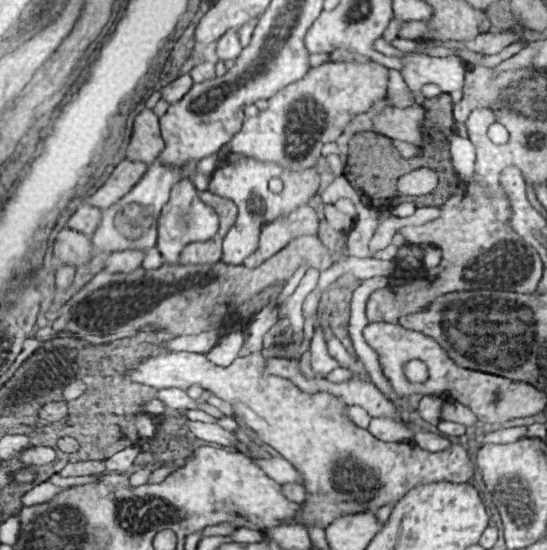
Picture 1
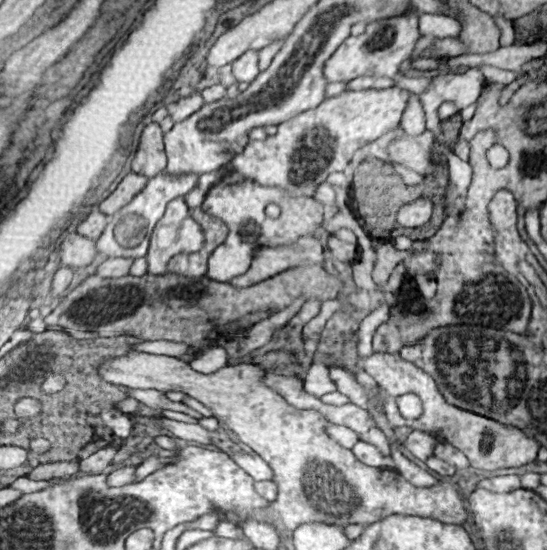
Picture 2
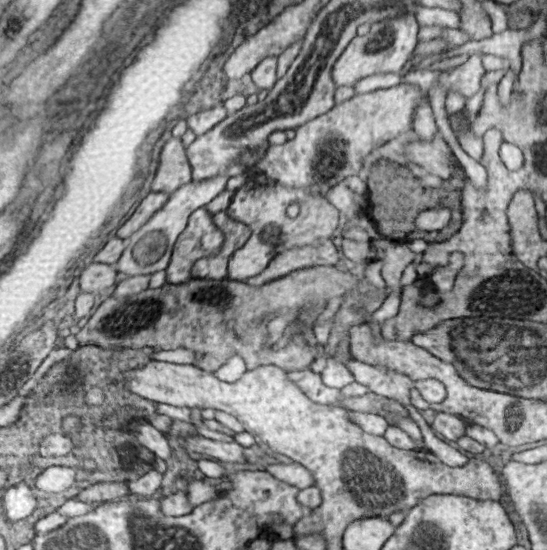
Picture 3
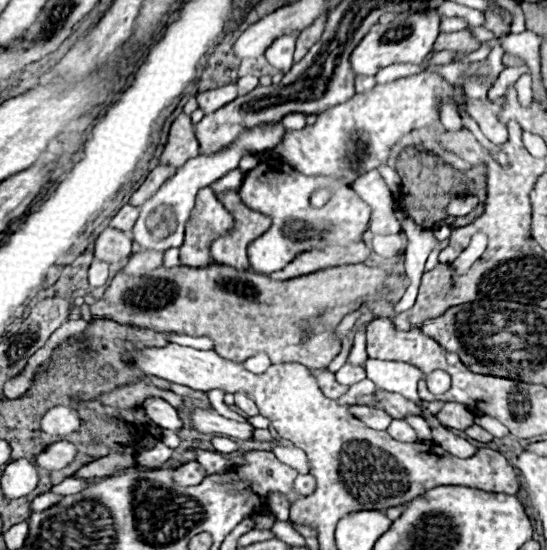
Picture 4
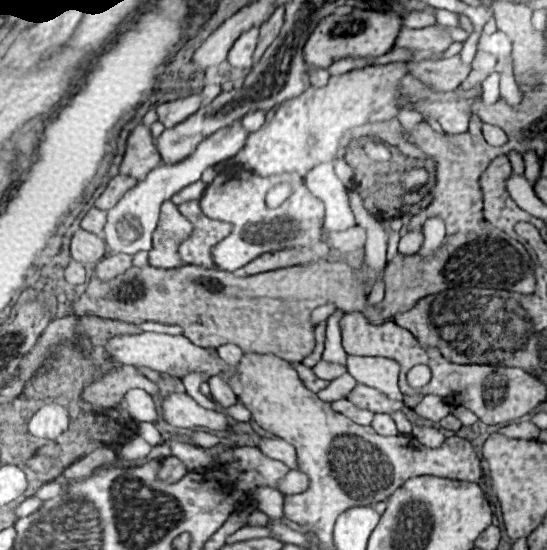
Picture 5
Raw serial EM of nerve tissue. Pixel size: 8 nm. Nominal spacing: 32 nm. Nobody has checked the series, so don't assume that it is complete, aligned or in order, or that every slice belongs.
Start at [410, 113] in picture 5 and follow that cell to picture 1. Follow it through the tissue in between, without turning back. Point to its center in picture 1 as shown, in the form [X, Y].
[400, 97]

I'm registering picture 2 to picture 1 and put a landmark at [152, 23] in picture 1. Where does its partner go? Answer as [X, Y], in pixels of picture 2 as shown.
[167, 36]

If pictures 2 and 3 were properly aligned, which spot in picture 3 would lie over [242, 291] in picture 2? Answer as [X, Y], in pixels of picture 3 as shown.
[257, 290]

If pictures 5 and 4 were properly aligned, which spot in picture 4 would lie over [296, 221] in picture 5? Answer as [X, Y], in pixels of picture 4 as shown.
[341, 224]

